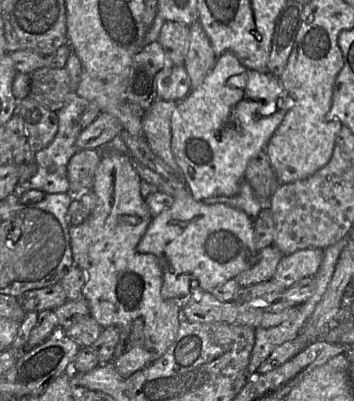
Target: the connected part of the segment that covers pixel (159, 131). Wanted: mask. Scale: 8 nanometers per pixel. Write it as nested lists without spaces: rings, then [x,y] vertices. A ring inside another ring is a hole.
[[[157,98],[141,118],[144,136],[152,149],[176,172],[181,172],[171,148],[171,115],[178,102]]]

